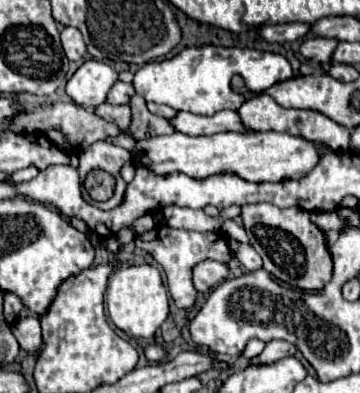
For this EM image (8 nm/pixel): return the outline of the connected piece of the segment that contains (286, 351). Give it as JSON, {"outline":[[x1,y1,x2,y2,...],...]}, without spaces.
{"outline":[[272,340,266,344,266,348,254,356,250,360,250,364,272,364,280,358,286,358,286,356,294,356,296,354,296,346,290,344,290,342,284,342,284,340]]}

